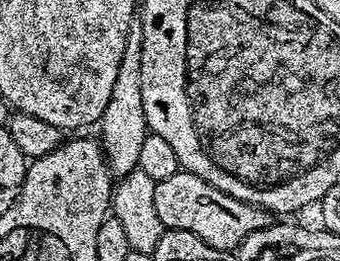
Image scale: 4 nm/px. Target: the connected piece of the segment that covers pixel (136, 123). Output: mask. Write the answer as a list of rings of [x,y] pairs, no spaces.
[[[133,22],[126,36],[125,52],[121,67],[117,70],[116,83],[105,112],[99,121],[101,145],[108,170],[117,178],[124,178],[138,167],[141,147],[148,136],[147,117],[141,97],[141,48],[143,47],[143,25]]]

